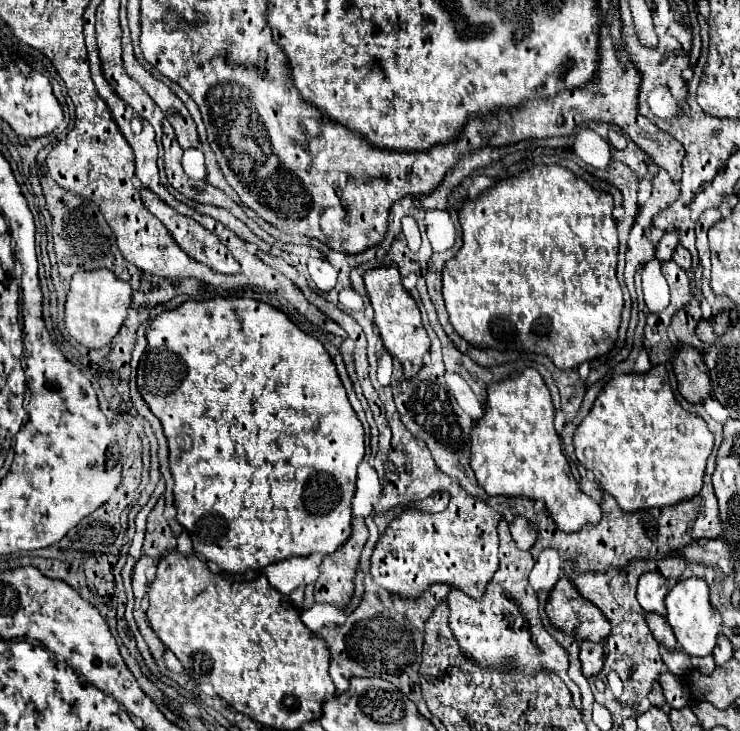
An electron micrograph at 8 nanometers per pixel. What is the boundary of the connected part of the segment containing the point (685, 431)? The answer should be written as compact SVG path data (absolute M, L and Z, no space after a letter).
M654 366L646 374L620 374L614 376L598 394L590 414L582 420L574 434L576 458L580 464L594 472L594 478L600 486L616 498L618 506L624 512L638 512L648 508L664 508L674 506L684 500L692 500L698 496L702 488L702 474L706 468L706 458L710 456L714 446L714 436L708 430L706 422L686 412L676 400L666 368Z

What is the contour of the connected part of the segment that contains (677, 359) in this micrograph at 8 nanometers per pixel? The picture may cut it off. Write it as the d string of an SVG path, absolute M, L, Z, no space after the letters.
M678 348L674 352L674 372L678 378L678 392L692 404L704 404L706 398L712 396L712 380L708 374L708 368L702 360L700 352L694 352L694 348Z

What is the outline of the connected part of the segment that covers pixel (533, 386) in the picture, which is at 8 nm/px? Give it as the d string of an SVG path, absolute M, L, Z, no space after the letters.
M526 368L522 374L492 382L488 386L484 416L474 424L470 464L480 488L484 488L488 496L544 500L556 526L572 534L586 524L598 524L602 508L580 490L570 474L560 436L554 430L554 417L550 392L538 370Z

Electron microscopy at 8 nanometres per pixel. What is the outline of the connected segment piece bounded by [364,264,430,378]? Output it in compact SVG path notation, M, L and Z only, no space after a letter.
M396 264L384 266L384 268L372 268L364 274L366 292L370 298L370 304L374 308L374 324L382 336L382 342L386 350L400 360L404 376L412 378L422 368L422 356L430 350L430 338L420 322L420 310L412 296L402 286L402 276L396 268Z

